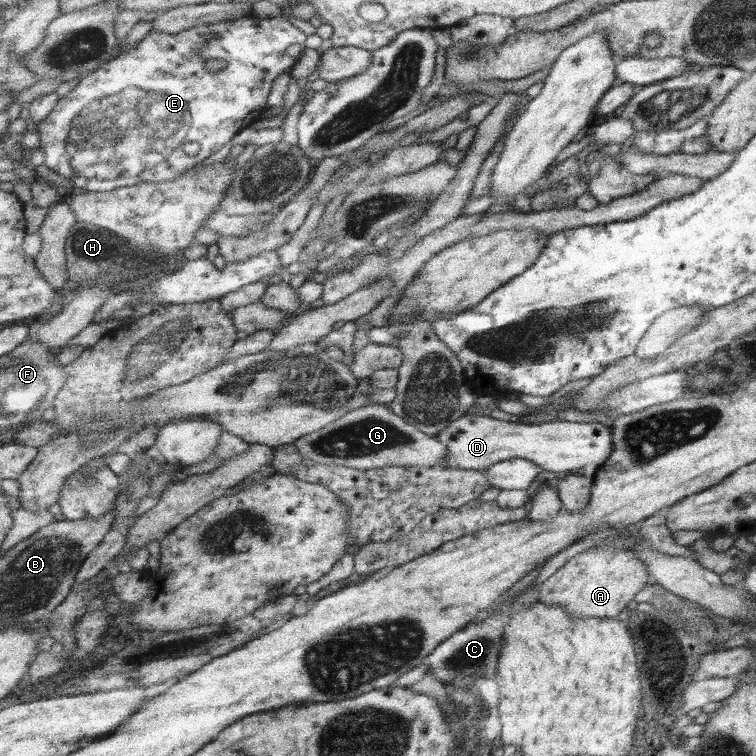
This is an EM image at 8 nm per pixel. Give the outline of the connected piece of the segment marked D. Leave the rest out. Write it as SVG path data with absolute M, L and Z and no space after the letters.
M467 414L441 430L436 435L449 449L449 458L443 462L443 466L459 469L471 469L485 471L494 464L514 458L525 458L537 463L542 469L549 472L578 473L581 468L593 465L595 468L607 464L611 454L615 452L613 443L612 426L601 422L569 422L567 420L554 420L543 424L527 424L522 422L505 422L486 415Z

